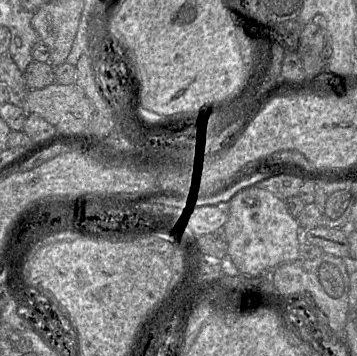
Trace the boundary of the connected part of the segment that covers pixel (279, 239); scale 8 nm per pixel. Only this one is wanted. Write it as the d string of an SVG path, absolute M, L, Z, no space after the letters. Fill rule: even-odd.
M250 186L228 202L228 220L222 228L227 243L226 261L240 273L261 277L280 264L299 258L302 229L287 210L284 200L268 190Z

